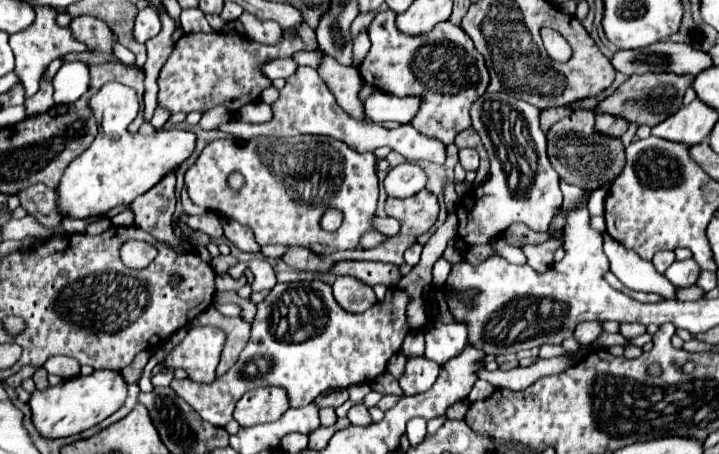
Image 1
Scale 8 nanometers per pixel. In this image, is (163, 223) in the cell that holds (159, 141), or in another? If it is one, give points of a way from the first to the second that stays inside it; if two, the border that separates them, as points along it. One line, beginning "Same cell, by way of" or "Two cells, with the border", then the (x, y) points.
Two cells, with the border (130, 204), (137, 197), (144, 196), (165, 175), (174, 170)

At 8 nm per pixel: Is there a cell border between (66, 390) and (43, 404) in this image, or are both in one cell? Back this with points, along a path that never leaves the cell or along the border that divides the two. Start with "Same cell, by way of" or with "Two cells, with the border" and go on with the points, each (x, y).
Same cell, by way of (58, 410)

